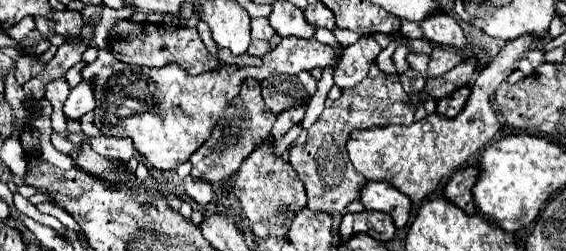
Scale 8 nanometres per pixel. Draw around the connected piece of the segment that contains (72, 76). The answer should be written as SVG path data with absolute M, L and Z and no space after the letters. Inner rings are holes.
M80 61L78 65L74 65L74 67L70 67L70 69L66 71L66 79L68 79L68 85L70 85L70 87L74 87L74 85L78 85L78 83L82 81L82 69L84 69L86 65L88 65L86 61Z

